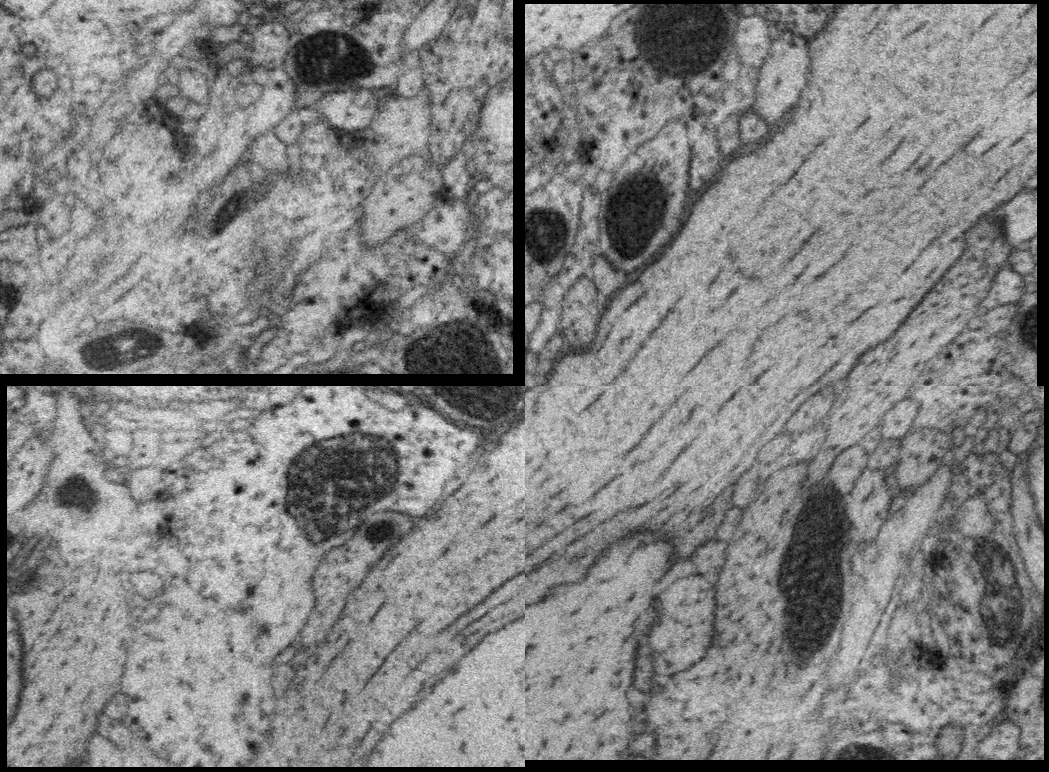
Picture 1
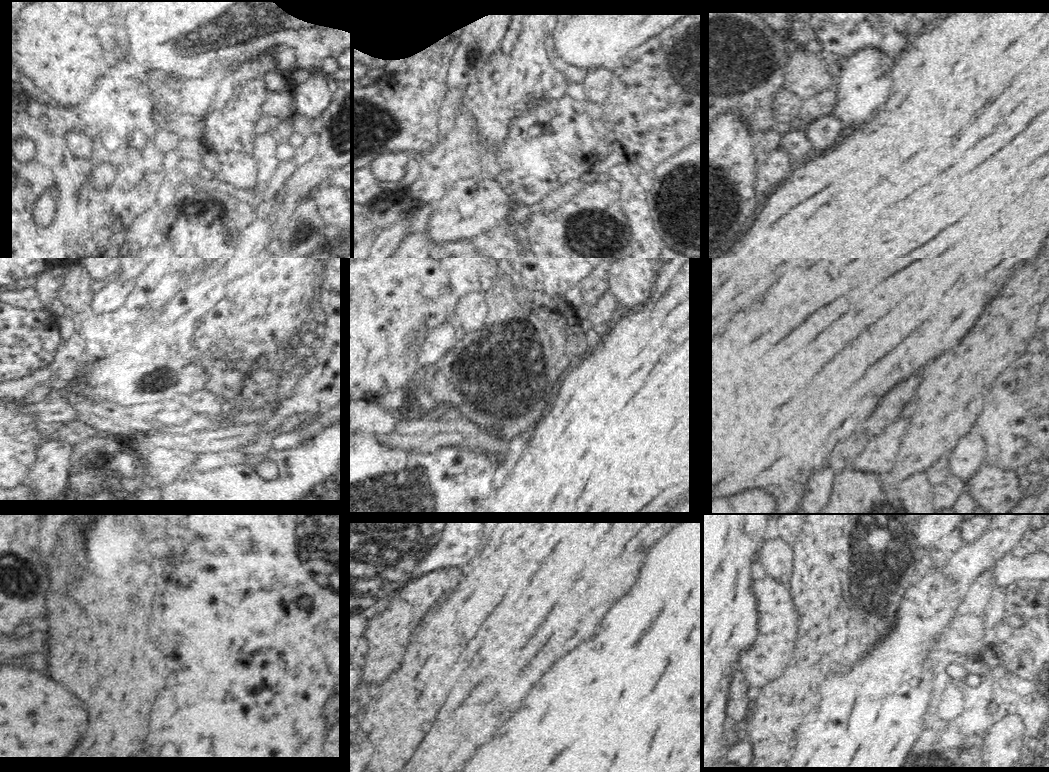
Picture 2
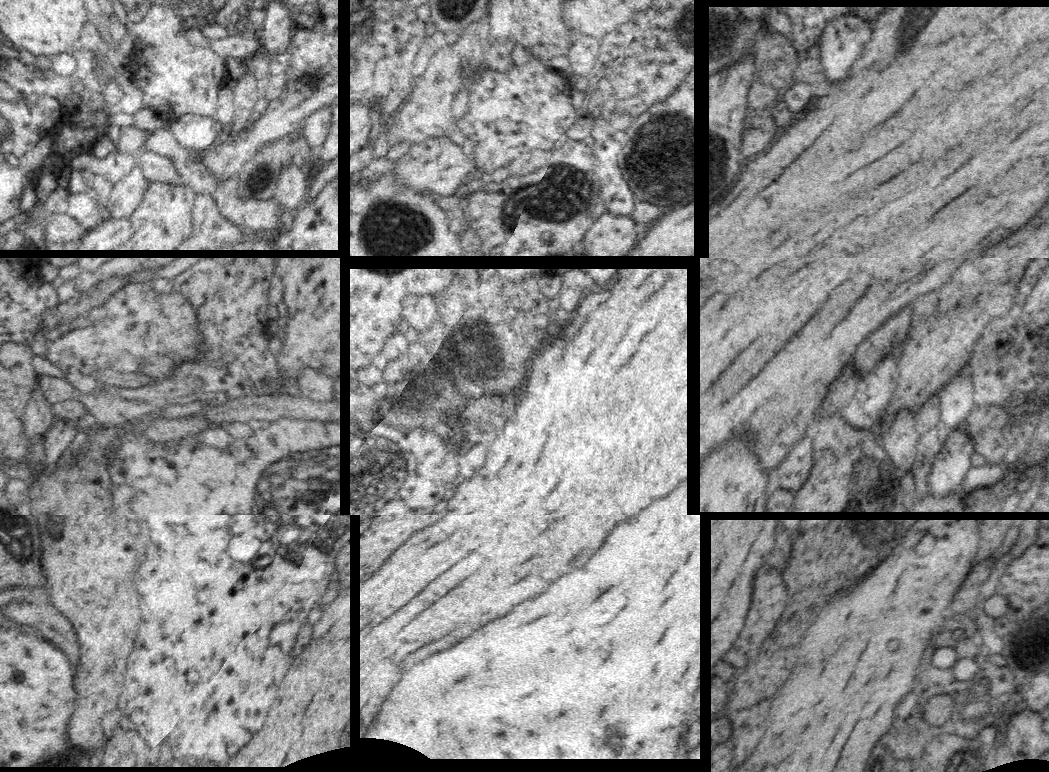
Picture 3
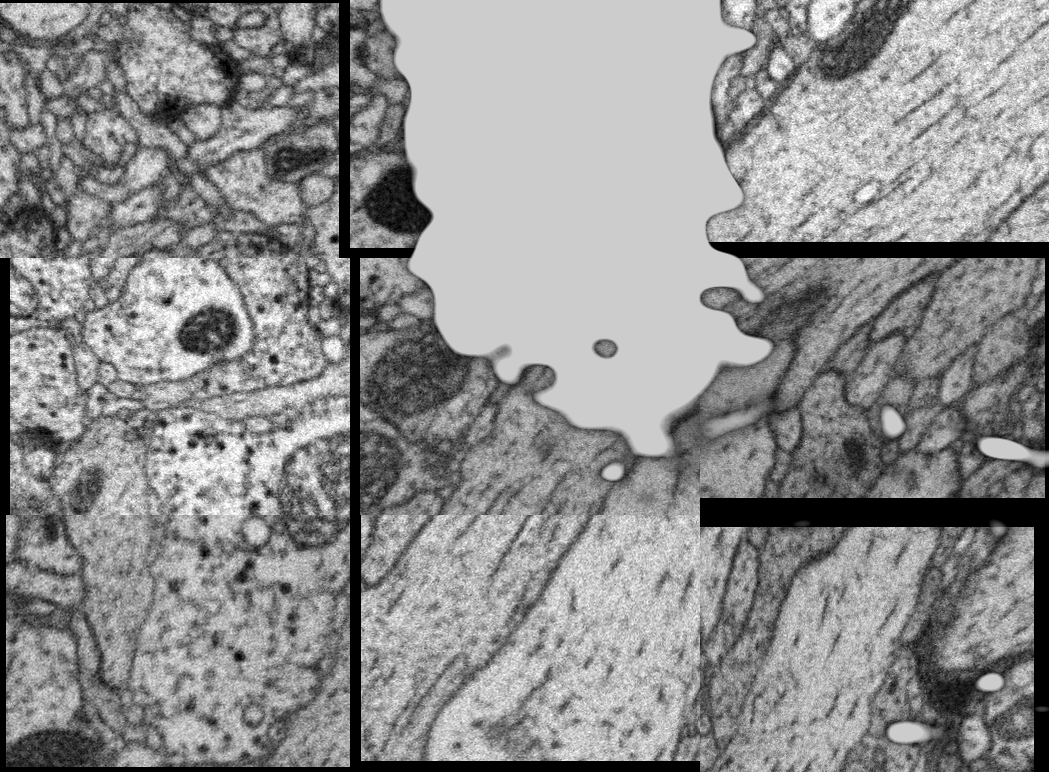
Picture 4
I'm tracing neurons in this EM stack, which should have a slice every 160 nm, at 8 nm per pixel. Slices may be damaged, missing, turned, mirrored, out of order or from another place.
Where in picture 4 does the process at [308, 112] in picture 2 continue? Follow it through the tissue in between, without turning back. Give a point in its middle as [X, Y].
[297, 15]

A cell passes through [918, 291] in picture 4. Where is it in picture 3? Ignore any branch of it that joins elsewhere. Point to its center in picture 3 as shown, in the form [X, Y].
[876, 348]

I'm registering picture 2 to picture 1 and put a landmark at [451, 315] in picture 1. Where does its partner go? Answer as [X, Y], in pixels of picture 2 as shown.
[498, 320]

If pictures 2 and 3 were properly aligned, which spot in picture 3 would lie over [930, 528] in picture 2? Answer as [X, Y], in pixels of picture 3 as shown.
[916, 492]

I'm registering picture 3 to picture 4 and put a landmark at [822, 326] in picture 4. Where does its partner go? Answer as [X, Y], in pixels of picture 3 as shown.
[832, 322]

